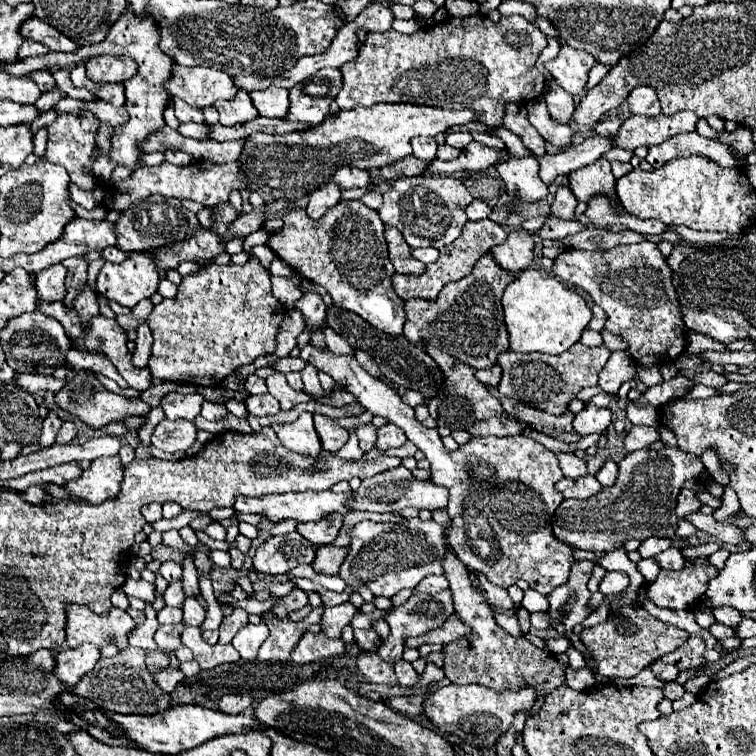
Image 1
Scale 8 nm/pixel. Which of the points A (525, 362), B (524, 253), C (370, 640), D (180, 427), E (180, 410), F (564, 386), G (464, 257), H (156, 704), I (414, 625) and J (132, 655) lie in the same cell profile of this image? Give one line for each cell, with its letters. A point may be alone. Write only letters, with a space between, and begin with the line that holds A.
A F
B
C
D
E
G
H J
I

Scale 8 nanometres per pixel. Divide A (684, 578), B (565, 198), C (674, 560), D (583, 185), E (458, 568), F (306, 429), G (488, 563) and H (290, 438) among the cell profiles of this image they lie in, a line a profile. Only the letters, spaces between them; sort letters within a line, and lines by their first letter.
A
B
C
D
E
F H
G

